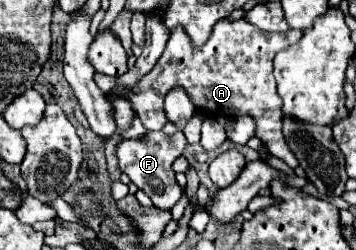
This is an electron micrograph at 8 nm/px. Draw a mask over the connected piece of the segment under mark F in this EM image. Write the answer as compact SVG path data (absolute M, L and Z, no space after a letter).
M168 122L160 132L148 132L146 140L122 140L118 144L118 160L122 172L126 172L130 180L152 198L156 208L172 210L172 206L182 196L182 188L174 178L172 162L182 154L184 146L186 146L186 138L182 130L178 130L172 122Z

